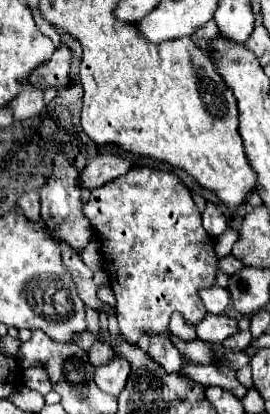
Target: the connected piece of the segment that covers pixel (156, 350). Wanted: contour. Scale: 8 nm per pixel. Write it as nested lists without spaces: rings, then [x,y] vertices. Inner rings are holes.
[[[169,332],[141,338],[139,346],[145,348],[155,362],[159,362],[161,366],[165,366],[167,372],[179,372],[181,370],[183,358],[181,358],[179,350],[173,346]]]

